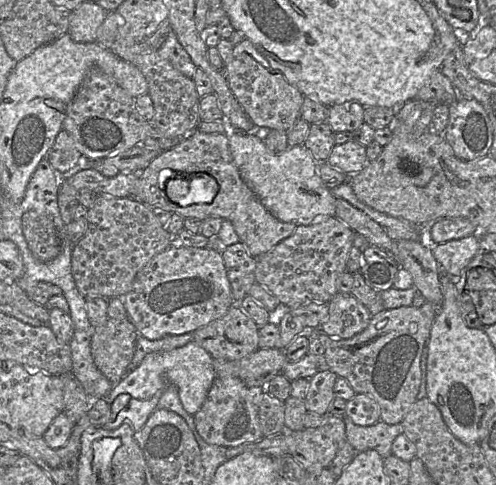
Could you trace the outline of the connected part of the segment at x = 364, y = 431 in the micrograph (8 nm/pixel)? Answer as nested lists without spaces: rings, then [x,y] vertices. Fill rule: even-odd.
[[[347,415],[343,420],[346,440],[357,452],[373,449],[383,459],[392,454],[392,443],[402,433],[401,423],[387,424],[380,420],[370,426],[359,426],[354,424]]]

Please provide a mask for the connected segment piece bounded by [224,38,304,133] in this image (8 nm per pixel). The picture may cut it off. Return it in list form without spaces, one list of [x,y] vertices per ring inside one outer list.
[[[249,39],[234,45],[224,74],[232,93],[256,127],[287,133],[301,117],[304,95],[287,81],[283,73],[270,66]]]

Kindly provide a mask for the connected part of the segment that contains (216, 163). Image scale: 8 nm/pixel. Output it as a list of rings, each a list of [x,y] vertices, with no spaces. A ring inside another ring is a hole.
[[[197,129],[192,131],[186,138],[179,141],[177,145],[169,150],[162,151],[142,171],[130,197],[150,208],[160,207],[172,213],[178,213],[182,217],[205,220],[208,217],[220,217],[230,220],[234,229],[251,256],[257,257],[289,237],[297,227],[292,222],[282,222],[275,218],[261,203],[258,197],[242,180],[238,168],[235,165],[229,148],[229,138],[224,133],[204,133]],[[169,169],[176,174],[190,175],[192,173],[208,173],[215,178],[219,190],[212,202],[192,204],[186,207],[173,205],[164,193],[171,174],[160,173]]]

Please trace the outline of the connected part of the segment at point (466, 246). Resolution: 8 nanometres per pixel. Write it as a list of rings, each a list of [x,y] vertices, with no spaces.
[[[477,237],[453,239],[444,243],[438,243],[432,250],[432,254],[440,268],[451,277],[459,277],[475,256],[479,246]]]

